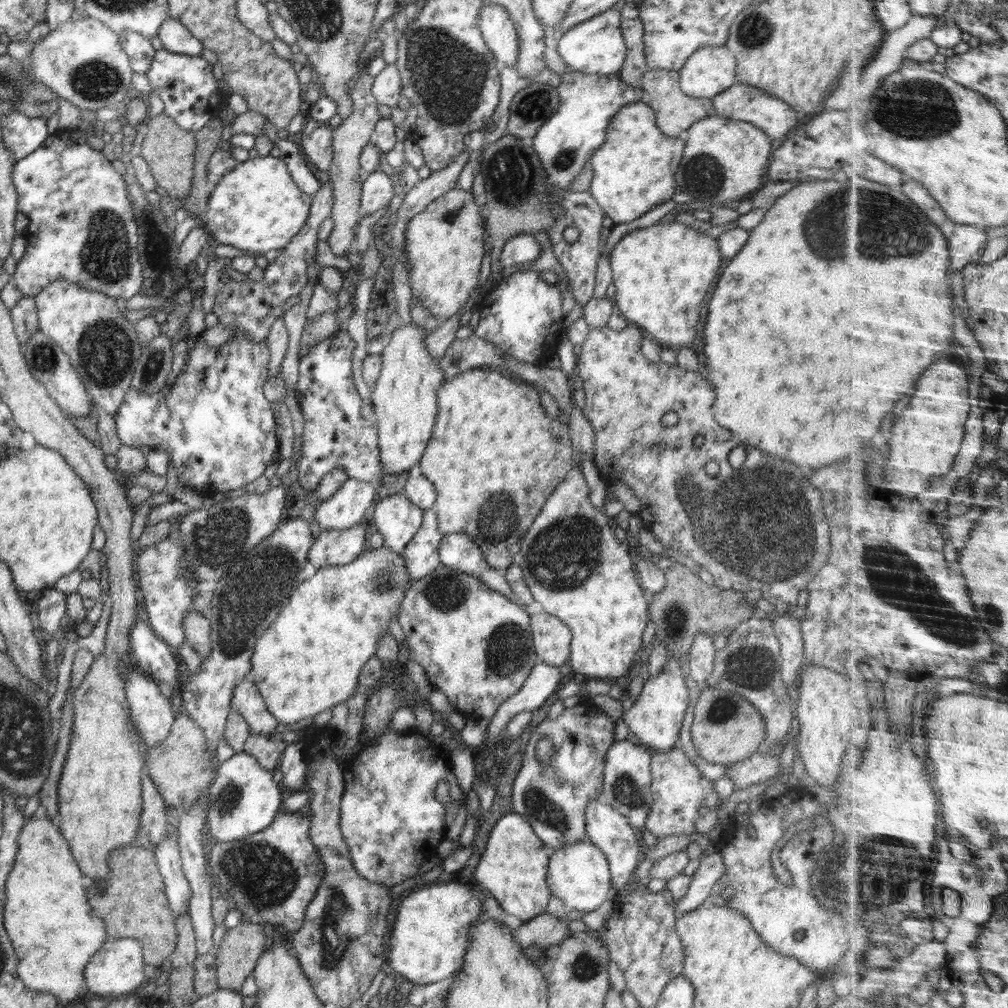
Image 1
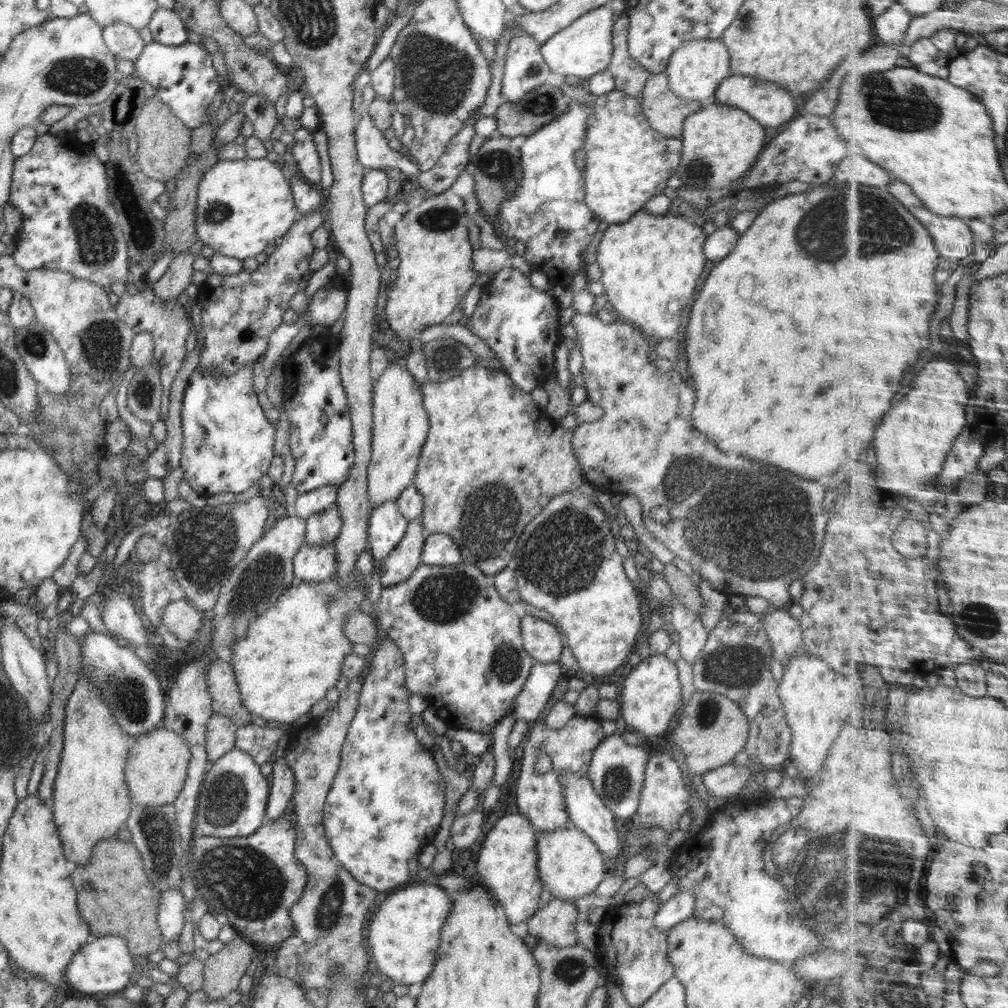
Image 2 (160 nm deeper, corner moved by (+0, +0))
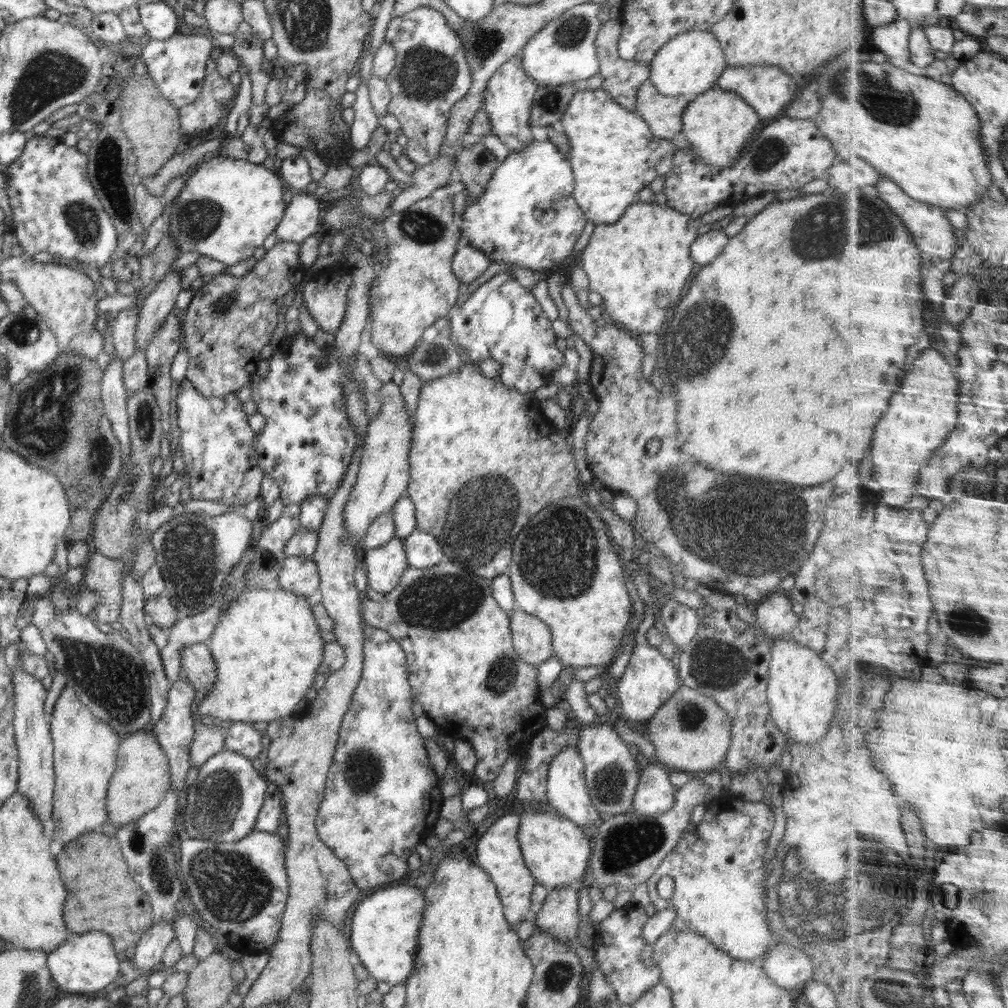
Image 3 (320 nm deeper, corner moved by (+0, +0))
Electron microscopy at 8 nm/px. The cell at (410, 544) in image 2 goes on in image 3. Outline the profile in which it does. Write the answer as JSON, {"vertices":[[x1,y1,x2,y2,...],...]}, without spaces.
{"vertices":[[392,538,380,548,363,550,361,565,366,569,368,587,375,592,388,593,398,584,408,565,404,539]]}

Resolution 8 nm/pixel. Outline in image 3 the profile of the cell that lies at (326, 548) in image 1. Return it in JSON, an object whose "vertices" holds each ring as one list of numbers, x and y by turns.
{"vertices":[[288,557,278,573,280,589,304,597,316,597,320,586,318,565,314,559]]}

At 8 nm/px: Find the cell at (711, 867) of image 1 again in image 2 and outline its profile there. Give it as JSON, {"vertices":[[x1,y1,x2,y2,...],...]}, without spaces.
{"vertices":[[686,890,676,892,658,909,658,914,654,916,655,927,669,931,673,926,693,916,694,905,693,892]]}

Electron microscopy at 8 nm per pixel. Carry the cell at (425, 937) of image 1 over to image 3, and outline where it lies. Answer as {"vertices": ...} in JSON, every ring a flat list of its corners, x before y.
{"vertices":[[412,883,376,891,354,906,347,931,350,950,372,978,395,985,413,973,424,907,423,892]]}

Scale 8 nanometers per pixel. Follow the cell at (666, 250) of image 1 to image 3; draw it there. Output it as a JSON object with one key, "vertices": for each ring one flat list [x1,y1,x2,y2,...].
{"vertices":[[629,204,614,224,596,224,581,259,589,290,598,293,610,323,636,337,662,332,668,306,684,296,686,278,694,270,690,245,702,220,693,219,668,205]]}

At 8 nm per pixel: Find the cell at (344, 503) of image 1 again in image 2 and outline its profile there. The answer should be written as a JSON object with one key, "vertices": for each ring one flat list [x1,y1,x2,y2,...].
{"vertices":[[337,502,326,512,317,512,306,521,306,544,328,545,342,530,342,517,338,512]]}

